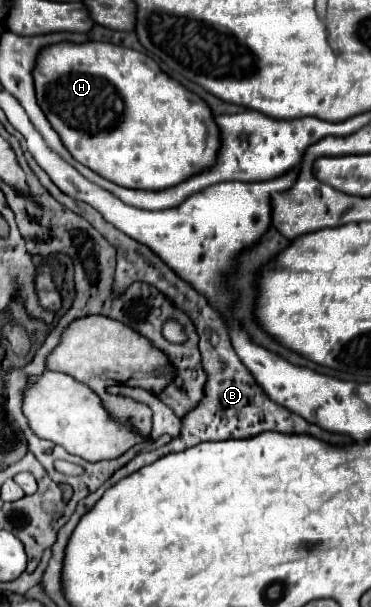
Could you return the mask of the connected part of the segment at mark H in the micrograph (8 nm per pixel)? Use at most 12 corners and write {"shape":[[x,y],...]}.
{"shape":[[39,51],[39,107],[75,161],[159,191],[219,129],[151,57]]}

